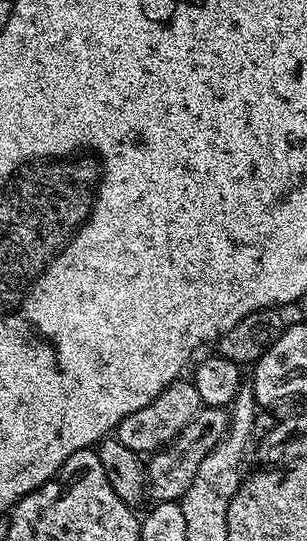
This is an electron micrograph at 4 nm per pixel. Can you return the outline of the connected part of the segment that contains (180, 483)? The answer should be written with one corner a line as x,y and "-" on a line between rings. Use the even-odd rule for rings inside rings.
203,407
179,431
179,435
164,449
157,450
147,461
147,493
154,502
175,501
180,502
185,496
187,487
195,479
195,471
199,471
199,463
211,455
211,451
225,438
225,432
229,429
229,415
225,409
210,409

